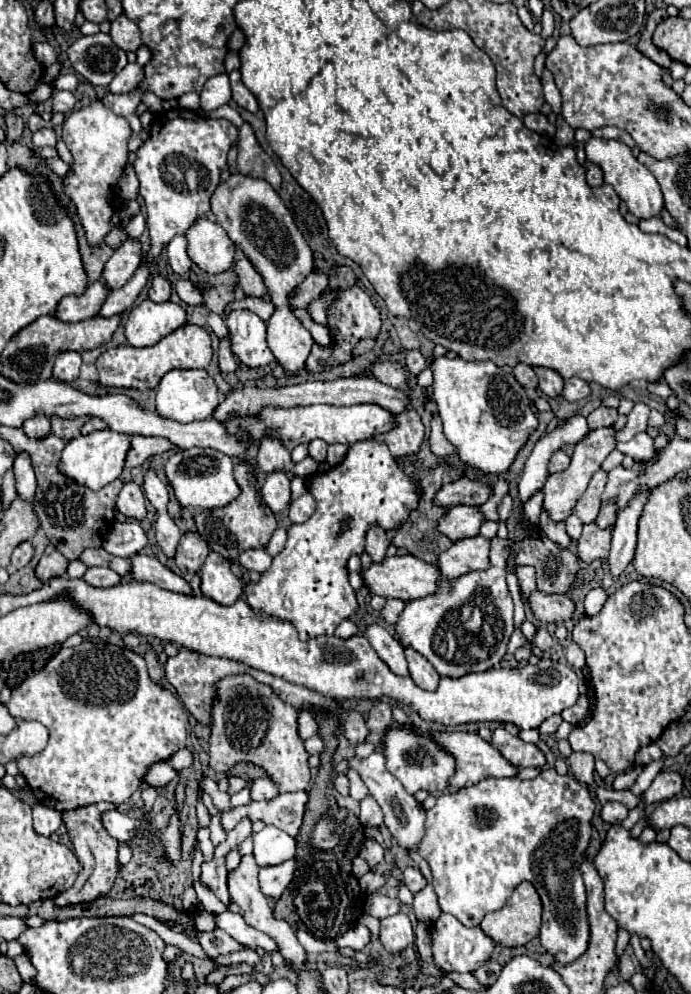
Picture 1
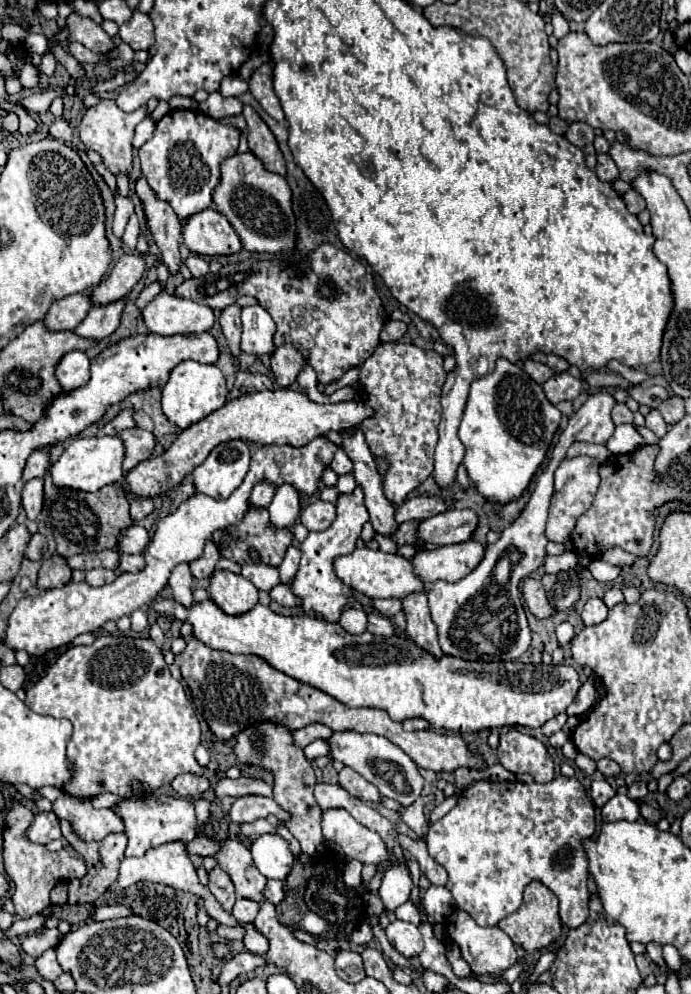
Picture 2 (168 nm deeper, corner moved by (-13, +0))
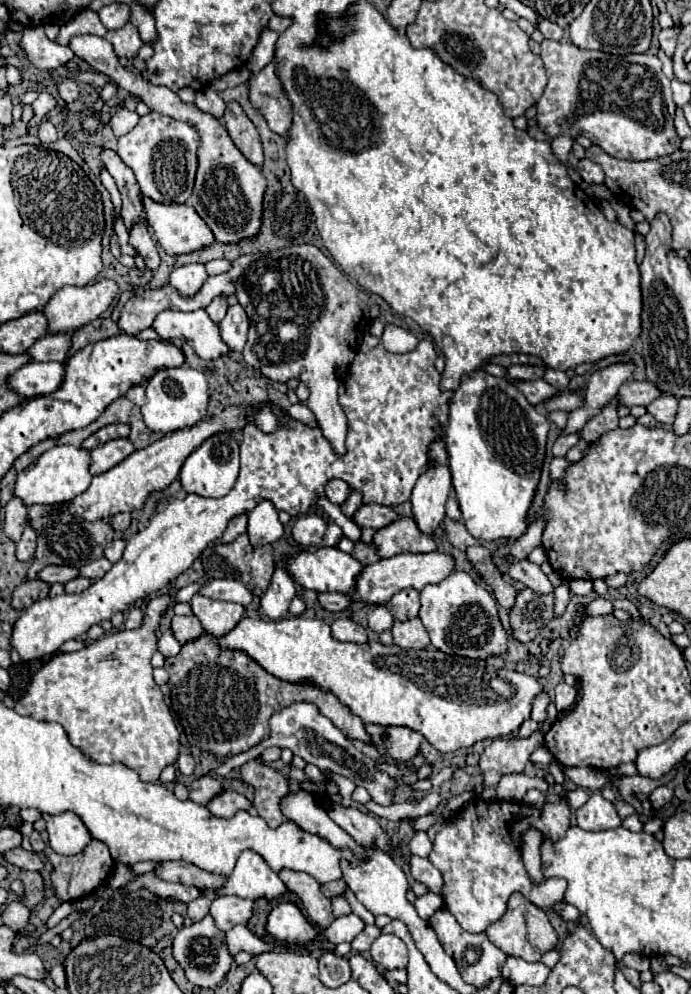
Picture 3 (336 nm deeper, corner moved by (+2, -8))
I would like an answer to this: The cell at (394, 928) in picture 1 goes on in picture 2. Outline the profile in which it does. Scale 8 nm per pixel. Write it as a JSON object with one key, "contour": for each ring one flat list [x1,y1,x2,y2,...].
{"contour":[[395,920,387,926,387,938,389,942,407,958,421,954,423,950,423,938,419,932,419,926,403,920]]}

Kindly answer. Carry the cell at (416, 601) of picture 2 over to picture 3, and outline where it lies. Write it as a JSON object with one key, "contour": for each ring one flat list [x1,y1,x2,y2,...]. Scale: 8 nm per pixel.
{"contour":[[406,588,390,598,386,608,392,612,394,620,408,620,418,616,420,610,420,592,414,588]]}

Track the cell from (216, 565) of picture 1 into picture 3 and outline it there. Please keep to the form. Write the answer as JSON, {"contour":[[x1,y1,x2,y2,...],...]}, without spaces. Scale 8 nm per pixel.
{"contour":[[196,594,190,602,194,616,200,620,202,628,216,638,226,636,242,618,244,618,244,606,234,602,216,602,210,598,204,598]]}

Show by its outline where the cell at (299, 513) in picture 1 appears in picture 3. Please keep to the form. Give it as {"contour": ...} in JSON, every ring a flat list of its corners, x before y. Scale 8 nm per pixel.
{"contour":[[304,514,292,526,292,536,300,546,318,546,326,532,326,520,320,514]]}

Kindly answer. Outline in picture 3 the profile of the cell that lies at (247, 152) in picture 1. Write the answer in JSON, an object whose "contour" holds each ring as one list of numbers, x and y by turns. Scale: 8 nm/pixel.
{"contour":[[228,102,226,112,222,116,222,122,236,144,236,148,256,166,262,166,264,156,262,156,262,144,260,136,252,124,252,120,244,114,242,106,238,102]]}

